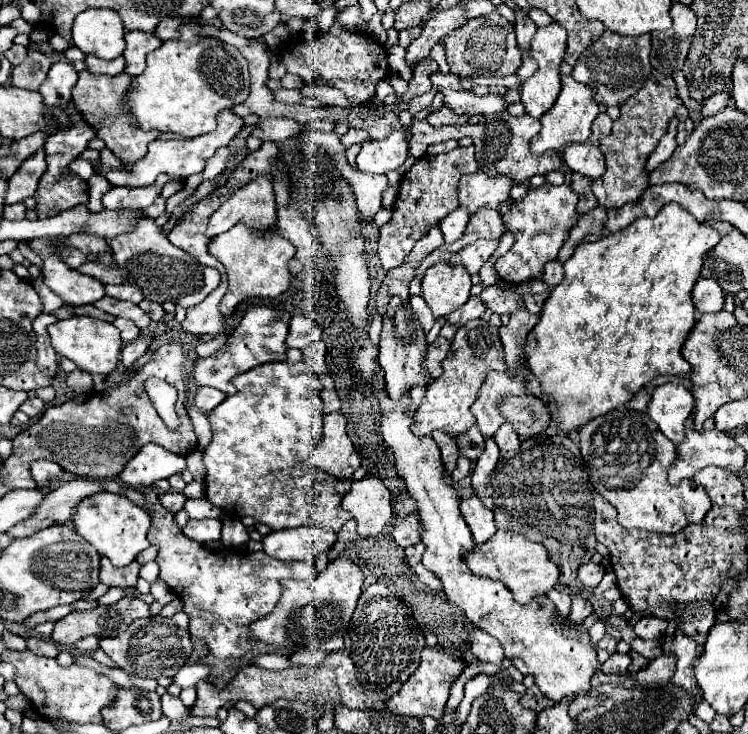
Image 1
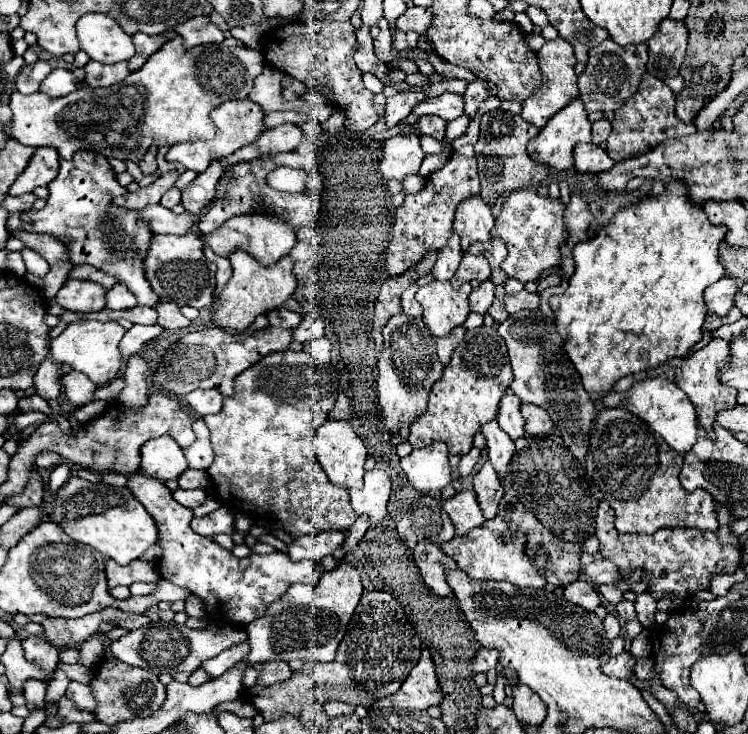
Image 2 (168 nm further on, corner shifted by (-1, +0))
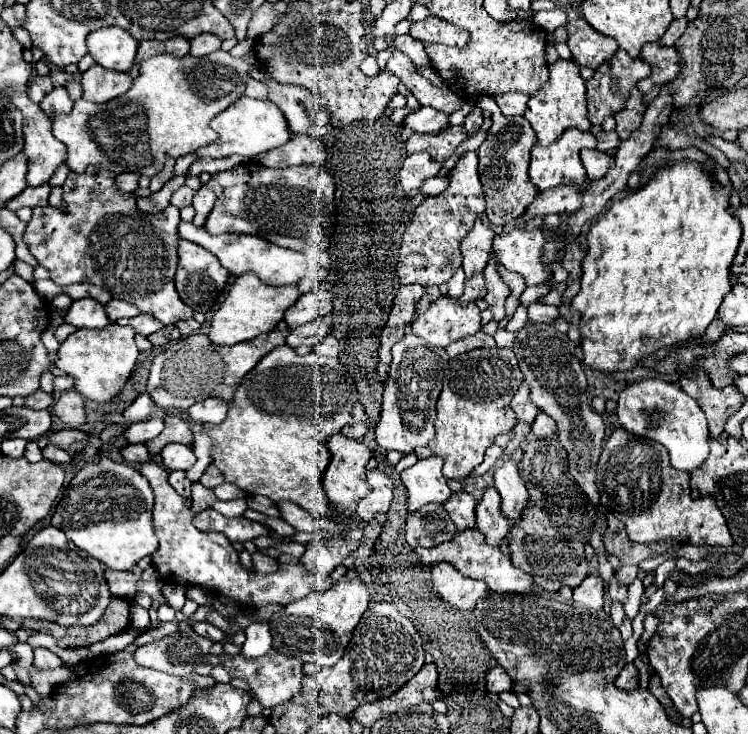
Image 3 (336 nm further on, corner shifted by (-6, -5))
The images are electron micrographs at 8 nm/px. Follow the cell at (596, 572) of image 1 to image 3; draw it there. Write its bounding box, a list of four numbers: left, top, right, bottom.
[615,566,639,586]

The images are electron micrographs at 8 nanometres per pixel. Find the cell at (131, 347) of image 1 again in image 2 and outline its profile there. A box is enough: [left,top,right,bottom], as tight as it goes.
[118,355,148,409]

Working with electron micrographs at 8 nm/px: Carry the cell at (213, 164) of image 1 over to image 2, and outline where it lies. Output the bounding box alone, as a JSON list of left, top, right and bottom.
[182,161,226,213]

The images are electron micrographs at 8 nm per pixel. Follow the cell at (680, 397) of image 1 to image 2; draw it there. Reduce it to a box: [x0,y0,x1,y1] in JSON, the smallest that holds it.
[622,377,698,455]

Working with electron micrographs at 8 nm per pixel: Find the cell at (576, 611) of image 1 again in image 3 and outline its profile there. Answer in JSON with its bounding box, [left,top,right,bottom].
[573,576,605,612]

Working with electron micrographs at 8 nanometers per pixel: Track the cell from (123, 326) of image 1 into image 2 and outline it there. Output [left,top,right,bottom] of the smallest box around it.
[120,325,164,359]

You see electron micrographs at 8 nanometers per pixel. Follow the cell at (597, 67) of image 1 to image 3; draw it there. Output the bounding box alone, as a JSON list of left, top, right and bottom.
[587,50,651,124]

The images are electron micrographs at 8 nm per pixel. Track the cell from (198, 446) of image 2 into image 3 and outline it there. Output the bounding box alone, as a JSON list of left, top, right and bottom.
[187,432,213,482]

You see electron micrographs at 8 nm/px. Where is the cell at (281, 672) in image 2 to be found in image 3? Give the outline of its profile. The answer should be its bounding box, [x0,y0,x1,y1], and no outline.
[221,650,303,708]

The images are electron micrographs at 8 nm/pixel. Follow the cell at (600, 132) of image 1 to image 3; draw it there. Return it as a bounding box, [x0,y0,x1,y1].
[597,132,619,152]

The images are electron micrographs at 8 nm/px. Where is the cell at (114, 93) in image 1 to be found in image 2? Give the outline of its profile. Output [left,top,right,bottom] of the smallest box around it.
[140,145,156,175]

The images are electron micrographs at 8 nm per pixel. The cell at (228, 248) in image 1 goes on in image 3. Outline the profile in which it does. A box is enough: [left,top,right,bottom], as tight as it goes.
[209,274,299,344]

